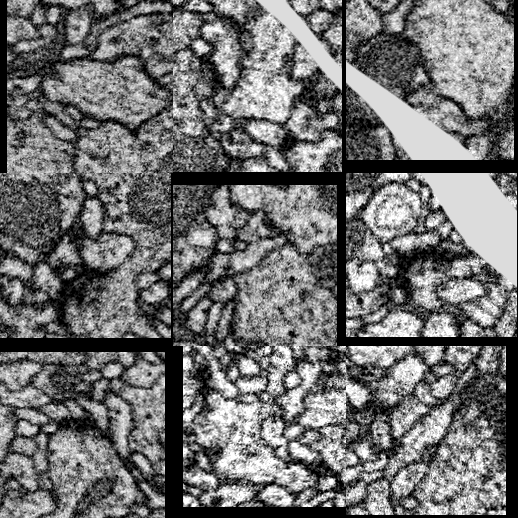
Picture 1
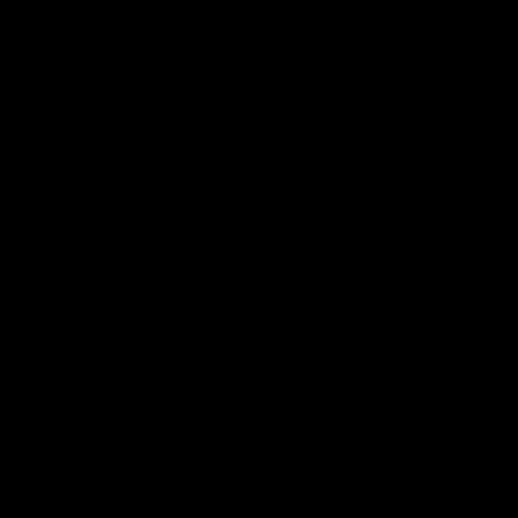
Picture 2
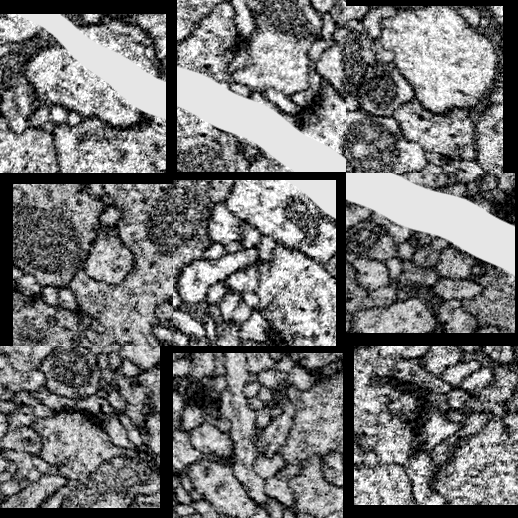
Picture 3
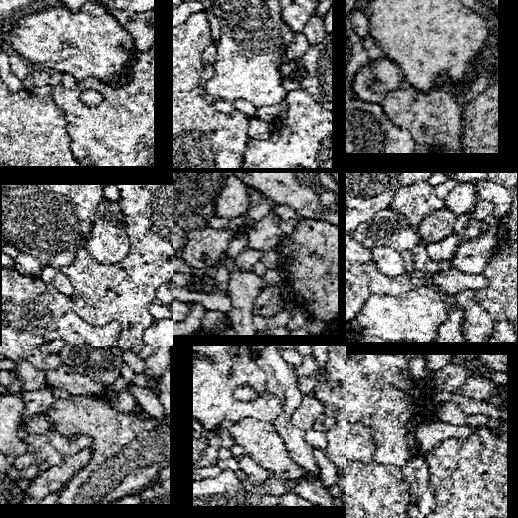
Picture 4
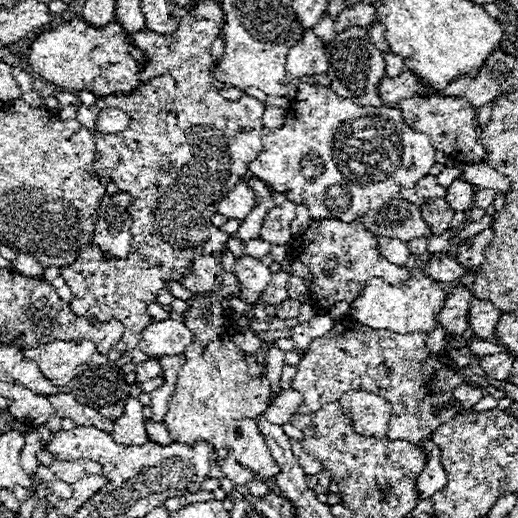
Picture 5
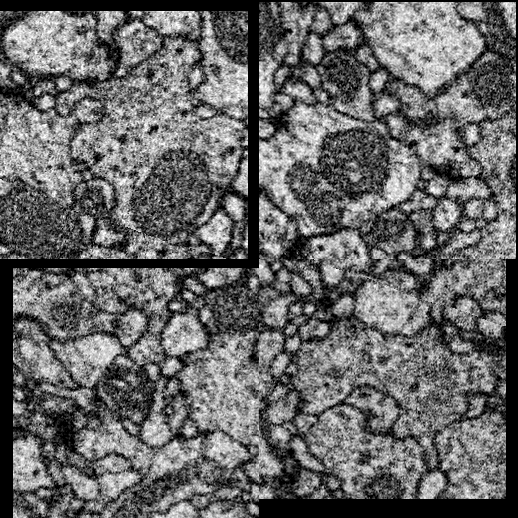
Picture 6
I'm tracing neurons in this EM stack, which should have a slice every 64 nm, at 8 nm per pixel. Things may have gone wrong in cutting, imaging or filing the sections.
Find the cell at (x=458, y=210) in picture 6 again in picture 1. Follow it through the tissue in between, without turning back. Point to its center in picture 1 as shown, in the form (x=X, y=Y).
(x=473, y=54)

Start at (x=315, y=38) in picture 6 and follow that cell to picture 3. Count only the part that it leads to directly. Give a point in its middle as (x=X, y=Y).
(x=344, y=13)

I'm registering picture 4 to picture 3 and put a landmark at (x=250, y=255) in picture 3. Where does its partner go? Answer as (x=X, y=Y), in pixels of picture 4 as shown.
(x=261, y=220)

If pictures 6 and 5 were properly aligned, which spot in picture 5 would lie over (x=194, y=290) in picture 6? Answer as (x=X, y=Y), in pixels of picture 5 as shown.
(x=171, y=292)

